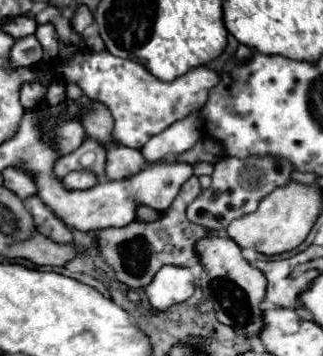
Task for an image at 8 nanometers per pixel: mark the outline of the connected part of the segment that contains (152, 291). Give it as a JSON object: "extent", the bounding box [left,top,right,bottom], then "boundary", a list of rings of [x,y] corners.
{"extent":[146,265,196,311],"boundary":[[[164,265],[146,287],[150,305],[158,311],[166,311],[170,305],[186,301],[196,287],[196,275],[190,267]]]}

